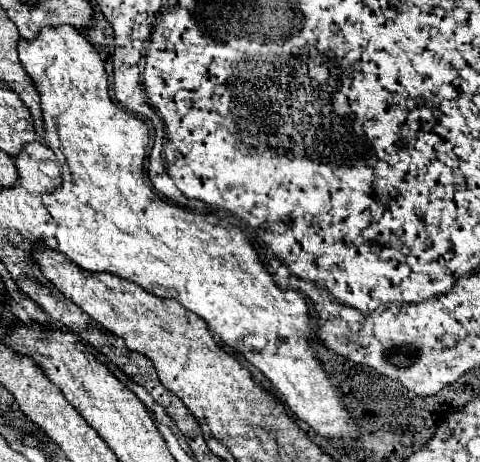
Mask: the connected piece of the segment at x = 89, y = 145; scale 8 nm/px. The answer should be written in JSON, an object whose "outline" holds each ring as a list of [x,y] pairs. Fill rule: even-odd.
{"outline":[[[59,25],[59,27],[49,27],[49,29],[41,29],[41,33],[33,39],[33,41],[25,41],[21,39],[17,43],[17,51],[19,51],[19,61],[23,65],[23,69],[27,71],[27,75],[33,79],[37,91],[39,91],[39,97],[41,97],[41,111],[43,111],[43,141],[45,145],[49,145],[49,149],[55,153],[57,161],[61,161],[63,167],[67,167],[66,170],[62,170],[61,187],[57,187],[55,191],[49,191],[45,195],[45,209],[49,211],[49,215],[53,217],[55,225],[57,225],[57,243],[59,243],[59,251],[69,257],[73,263],[77,263],[79,267],[83,267],[85,271],[109,271],[121,279],[127,279],[127,281],[133,281],[137,283],[139,287],[147,289],[149,293],[157,295],[157,297],[165,297],[165,299],[175,299],[179,301],[185,309],[197,313],[199,317],[203,317],[209,325],[209,331],[221,339],[221,343],[225,343],[227,347],[239,351],[249,363],[253,363],[273,385],[275,389],[281,393],[283,401],[289,405],[289,409],[305,423],[309,423],[313,427],[315,433],[319,433],[321,437],[325,439],[343,439],[343,441],[353,441],[357,439],[359,435],[359,427],[357,427],[357,421],[353,421],[349,417],[349,413],[345,411],[345,405],[343,401],[337,397],[341,395],[337,389],[333,389],[331,381],[329,381],[329,375],[323,371],[321,363],[313,357],[313,351],[311,351],[311,331],[309,331],[309,309],[307,309],[307,303],[305,299],[297,293],[297,291],[291,291],[291,289],[279,289],[275,283],[273,283],[273,277],[265,271],[265,267],[261,265],[255,249],[251,247],[251,243],[247,241],[247,237],[243,235],[243,231],[235,225],[231,225],[229,221],[225,219],[219,219],[215,215],[201,215],[201,213],[193,213],[193,211],[187,211],[183,207],[177,207],[177,205],[171,205],[167,201],[163,201],[159,195],[153,193],[153,189],[145,183],[143,179],[143,161],[145,161],[145,145],[149,143],[149,129],[147,125],[137,119],[135,115],[127,113],[125,109],[121,109],[119,105],[115,105],[109,97],[109,87],[107,87],[107,73],[105,73],[105,67],[103,67],[103,61],[99,57],[99,53],[93,49],[93,45],[81,35],[77,33],[77,29],[73,29],[71,25]]]}

